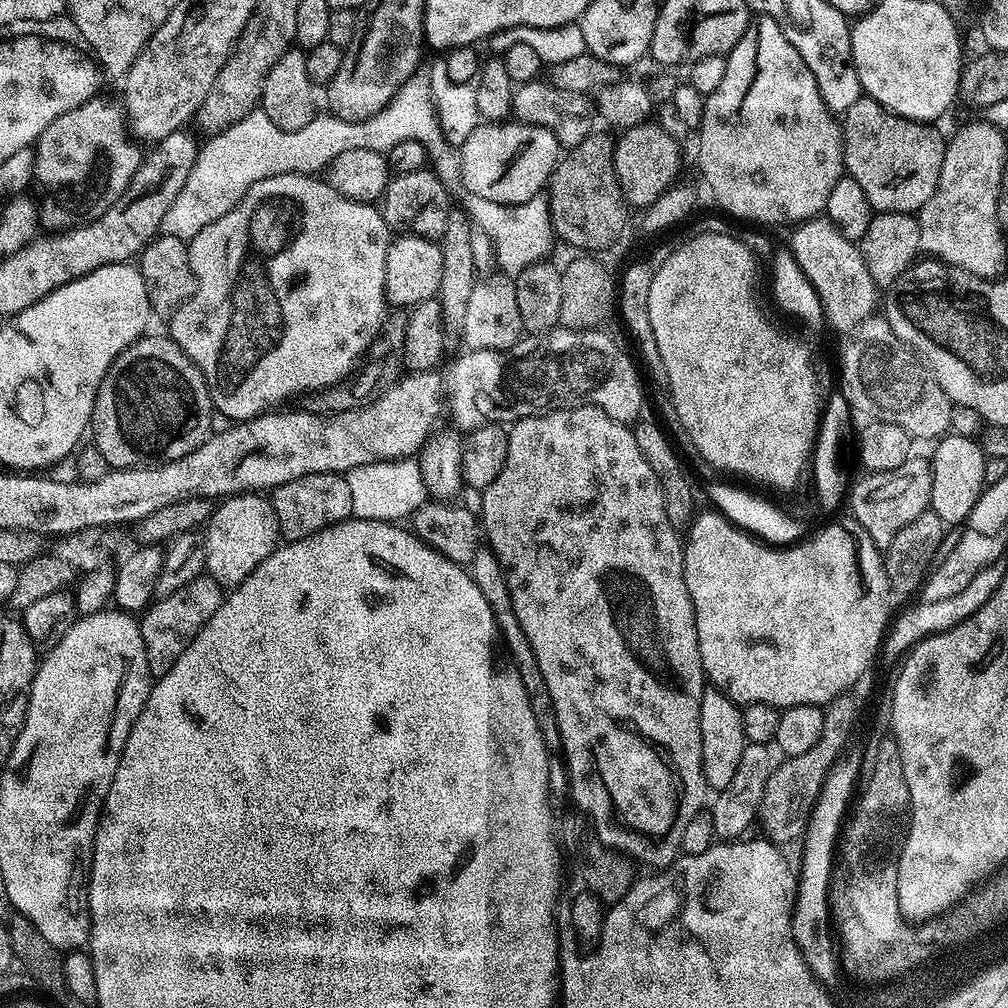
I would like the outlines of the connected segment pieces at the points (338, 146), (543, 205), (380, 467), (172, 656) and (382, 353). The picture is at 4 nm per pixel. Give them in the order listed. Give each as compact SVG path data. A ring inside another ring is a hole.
M424 70L417 72L396 91L396 97L383 108L378 114L374 114L365 120L343 120L331 114L317 114L302 130L282 130L270 122L270 118L263 110L257 110L246 114L234 126L226 130L209 135L208 141L199 145L196 161L190 170L190 178L186 178L186 186L178 190L178 198L170 202L170 210L166 210L166 218L162 218L160 223L160 232L171 234L181 238L191 238L198 234L210 222L218 222L222 214L234 210L238 202L258 181L264 180L267 176L277 176L287 172L299 172L301 174L320 174L327 169L329 164L338 158L338 154L346 154L346 150L374 150L387 154L391 148L398 146L398 142L414 140L422 142L428 150L428 159L431 167L440 179L450 190L456 190L461 187L460 162L458 152L453 145L449 144L444 137L443 130L440 128L440 115L437 112L436 102L431 94L431 78L429 73Z
M465 195L463 199L462 207L468 212L473 225L479 231L490 234L490 242L494 242L496 251L496 267L505 277L515 278L524 268L536 261L543 261L548 256L546 254L552 240L554 241L554 233L548 201L543 195L521 204L499 204L470 195Z
M419 459L383 460L366 466L351 468L346 473L353 503L352 516L357 520L387 520L400 522L411 517L429 499L423 482Z
M205 574L194 578L194 582L186 582L186 586L182 586L182 590L174 590L174 594L153 599L138 620L149 677L159 678L166 674L166 670L170 670L170 666L174 666L174 662L178 662L178 654L182 654L182 650L194 642L194 634L206 626L225 595L222 585L214 577Z
M396 306L385 315L384 325L366 353L362 367L351 377L350 382L341 382L333 387L325 388L311 397L311 411L327 414L330 412L345 412L361 408L378 398L386 388L396 383L405 371L404 347L406 346L406 326L408 312L403 307Z

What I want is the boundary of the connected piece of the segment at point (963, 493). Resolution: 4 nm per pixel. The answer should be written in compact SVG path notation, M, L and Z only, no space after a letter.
M955 434L943 437L936 446L932 456L930 455L932 466L930 510L934 514L938 514L938 518L942 518L945 526L963 525L967 521L970 510L974 510L978 498L985 490L983 482L983 466L986 459L984 449L973 437Z

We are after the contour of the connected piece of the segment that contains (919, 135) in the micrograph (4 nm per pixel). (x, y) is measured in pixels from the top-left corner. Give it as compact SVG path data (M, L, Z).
M861 95L850 110L842 114L844 133L844 171L862 186L870 206L876 212L911 212L919 213L920 207L930 202L930 194L938 186L938 174L942 174L942 158L946 136L931 123L922 120L907 120L898 114L888 112L878 102L866 95Z

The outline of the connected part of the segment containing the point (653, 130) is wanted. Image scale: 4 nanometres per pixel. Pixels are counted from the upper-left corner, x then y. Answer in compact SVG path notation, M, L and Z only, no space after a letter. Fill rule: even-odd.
M647 122L636 125L633 128L621 131L615 137L614 147L612 149L612 157L614 158L614 170L616 177L620 183L620 189L624 195L625 201L633 209L643 210L648 205L653 204L663 192L671 188L677 183L680 172L680 148L681 145L674 138L670 138L670 134L666 134L666 130L662 130L659 123Z

